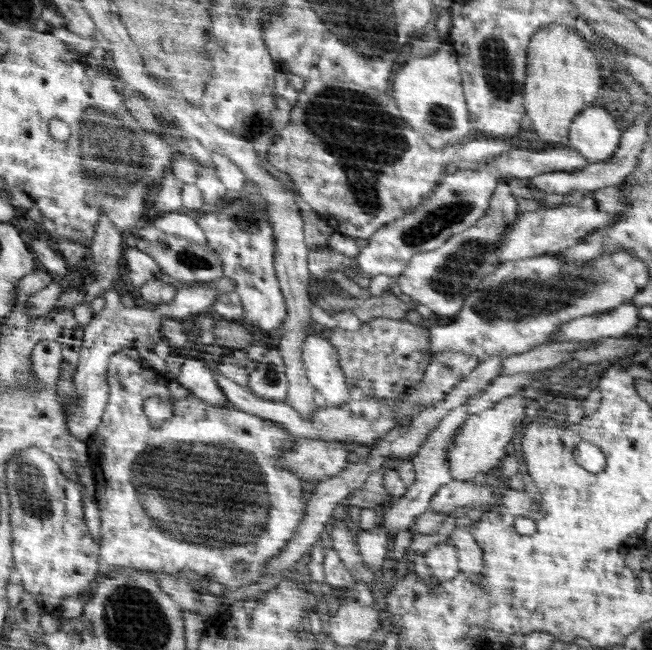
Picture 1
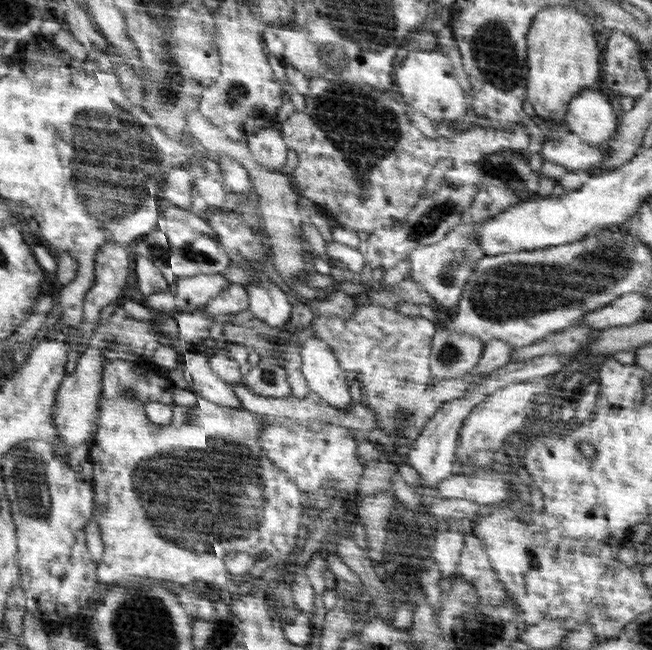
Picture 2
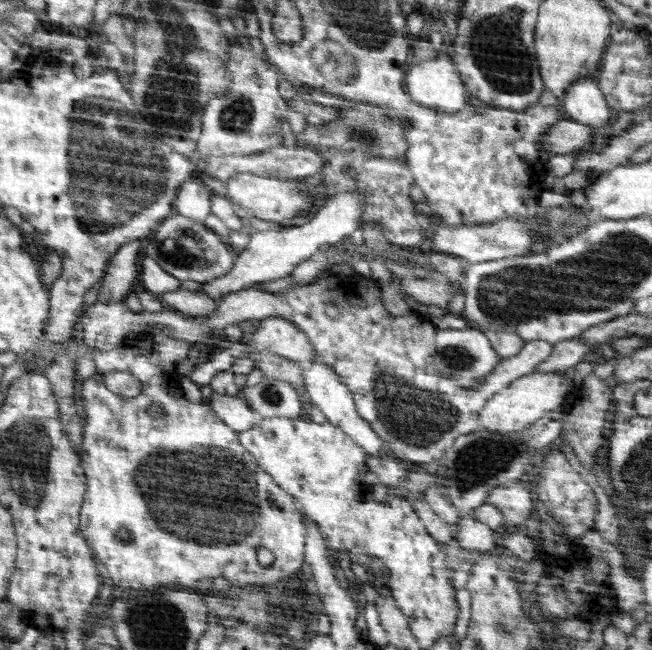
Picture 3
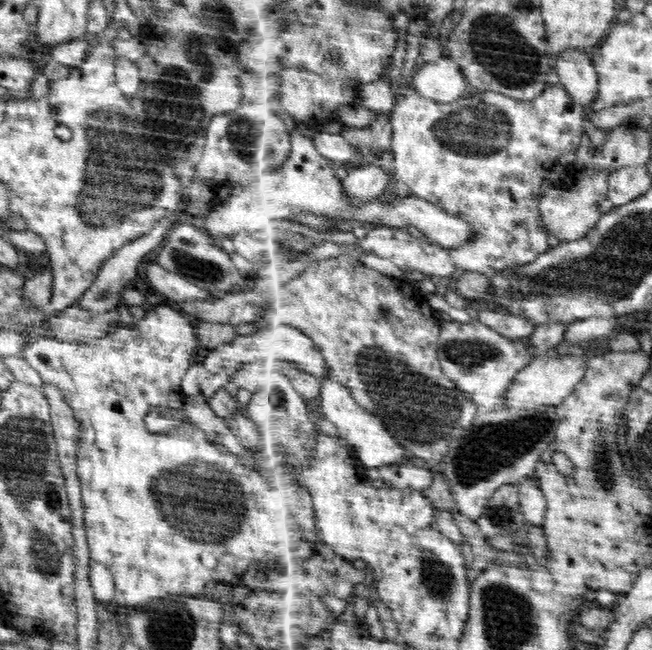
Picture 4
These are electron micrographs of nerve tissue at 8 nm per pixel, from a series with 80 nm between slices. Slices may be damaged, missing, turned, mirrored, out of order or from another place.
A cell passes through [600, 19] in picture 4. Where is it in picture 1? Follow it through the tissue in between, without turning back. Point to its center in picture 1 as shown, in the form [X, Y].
[562, 81]

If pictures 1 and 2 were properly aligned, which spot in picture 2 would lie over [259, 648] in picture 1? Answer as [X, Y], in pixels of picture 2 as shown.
[257, 642]

